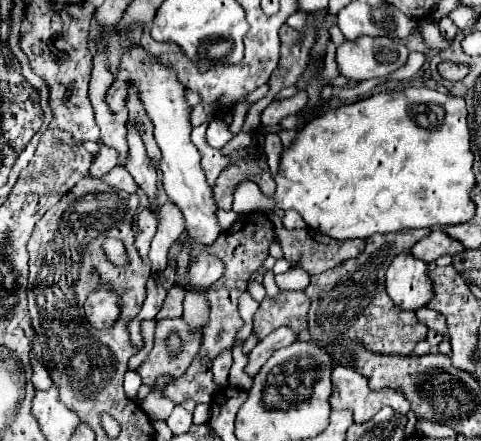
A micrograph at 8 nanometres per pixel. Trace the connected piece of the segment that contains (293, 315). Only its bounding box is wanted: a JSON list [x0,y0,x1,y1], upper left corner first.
[253,291,307,339]

